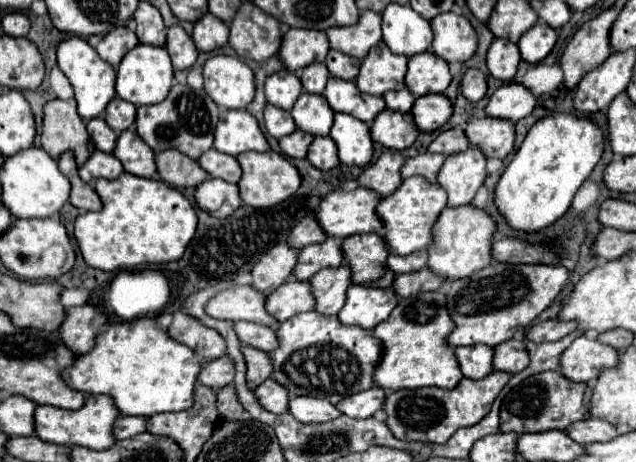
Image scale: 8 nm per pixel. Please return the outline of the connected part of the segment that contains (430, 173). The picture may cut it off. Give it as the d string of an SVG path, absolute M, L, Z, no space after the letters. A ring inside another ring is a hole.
M422 153L422 155L416 155L412 159L408 159L402 167L402 177L408 179L408 177L414 177L414 175L422 175L426 177L428 181L436 181L438 177L438 169L442 169L442 161L446 159L446 155L440 155L440 153Z

